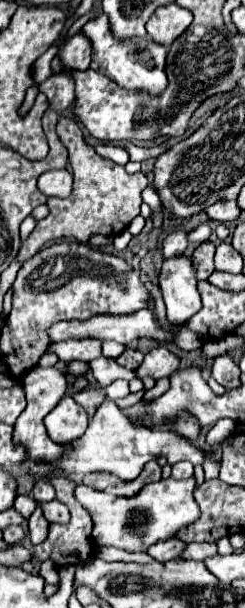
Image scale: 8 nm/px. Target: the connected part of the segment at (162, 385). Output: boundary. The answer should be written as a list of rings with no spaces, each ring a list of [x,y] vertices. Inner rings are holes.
[[[163,377],[163,379],[159,379],[159,381],[155,383],[153,389],[145,391],[145,399],[155,399],[155,397],[163,395],[167,389],[169,389],[169,377]]]

